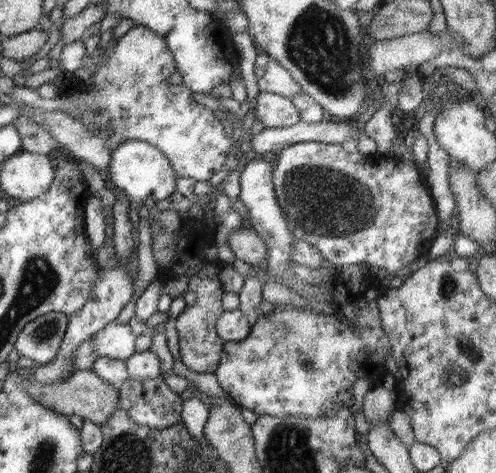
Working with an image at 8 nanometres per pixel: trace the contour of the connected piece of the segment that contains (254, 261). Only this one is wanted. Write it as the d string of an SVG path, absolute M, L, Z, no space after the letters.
M238 229L228 236L228 246L236 255L237 259L243 260L252 266L260 266L261 260L266 258L267 246L264 239L253 229Z

